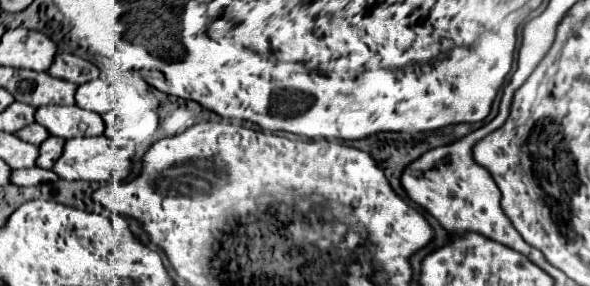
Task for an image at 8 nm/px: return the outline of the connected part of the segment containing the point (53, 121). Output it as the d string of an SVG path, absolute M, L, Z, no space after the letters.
M77 105L67 107L39 107L35 121L41 123L51 135L71 139L71 137L93 137L103 135L105 123L99 113L85 111Z

